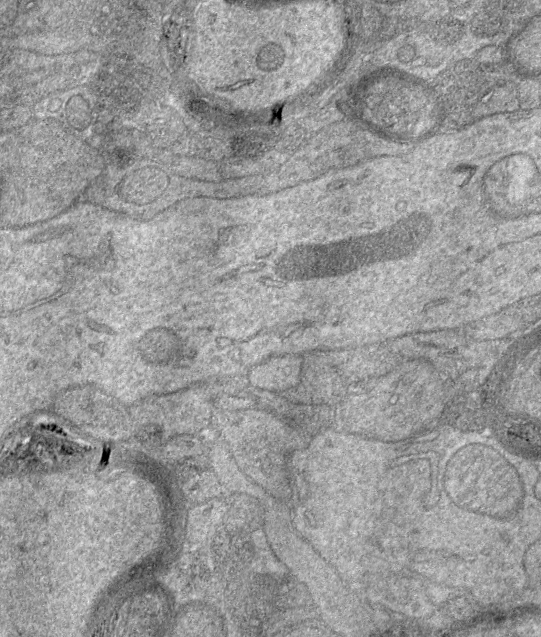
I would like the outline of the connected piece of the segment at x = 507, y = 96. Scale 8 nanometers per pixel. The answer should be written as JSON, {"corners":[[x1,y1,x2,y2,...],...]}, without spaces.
{"corners":[[517,80,494,85,471,110,474,119,519,110]]}

